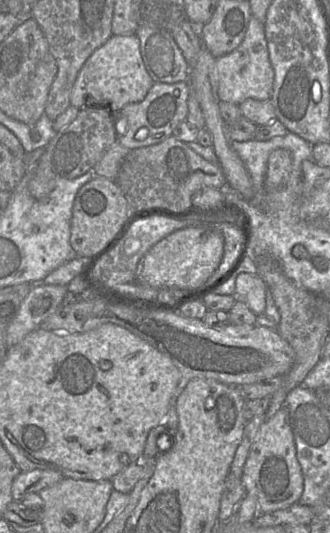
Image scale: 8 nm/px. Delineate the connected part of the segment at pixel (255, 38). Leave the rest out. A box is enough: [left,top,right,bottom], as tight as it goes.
[216,16,274,105]

